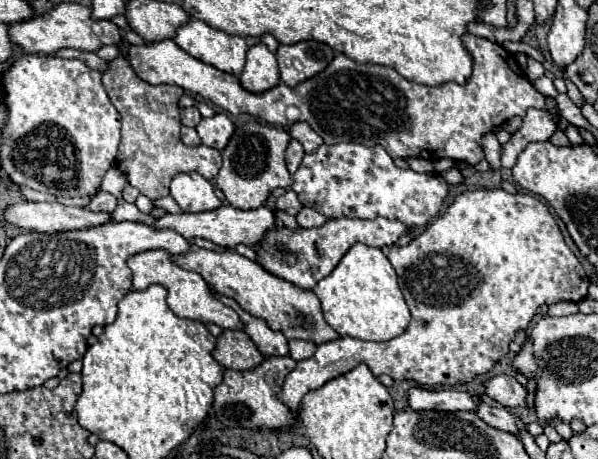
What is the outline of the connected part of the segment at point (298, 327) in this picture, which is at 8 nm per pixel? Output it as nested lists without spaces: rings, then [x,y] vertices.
[[[190,244],[190,250],[184,254],[172,254],[170,260],[184,268],[198,272],[218,294],[234,298],[246,312],[266,318],[274,330],[282,330],[288,340],[306,340],[312,344],[324,344],[330,340],[336,340],[340,334],[334,332],[334,328],[324,320],[320,300],[316,298],[314,292],[306,292],[296,288],[294,284],[274,278],[266,270],[262,270],[256,262],[240,256],[236,250],[232,252],[216,252],[216,250],[206,250],[198,248],[196,244]]]

